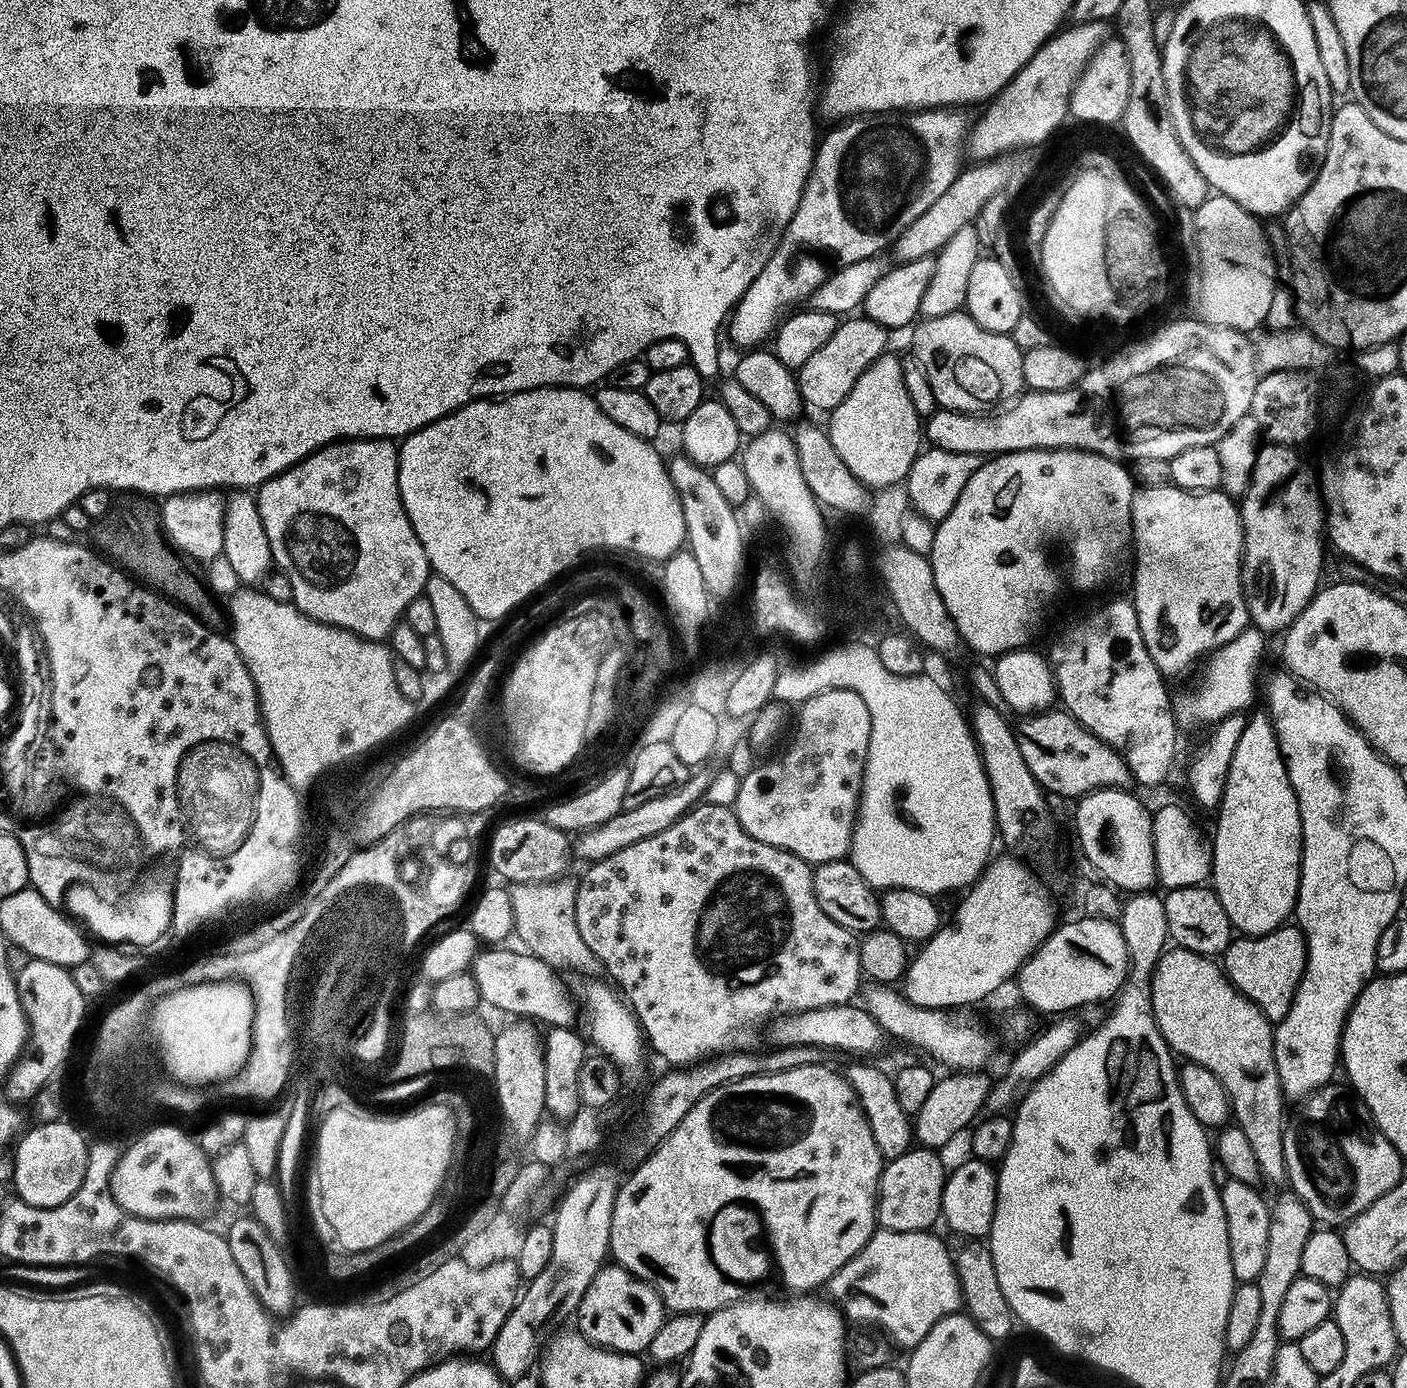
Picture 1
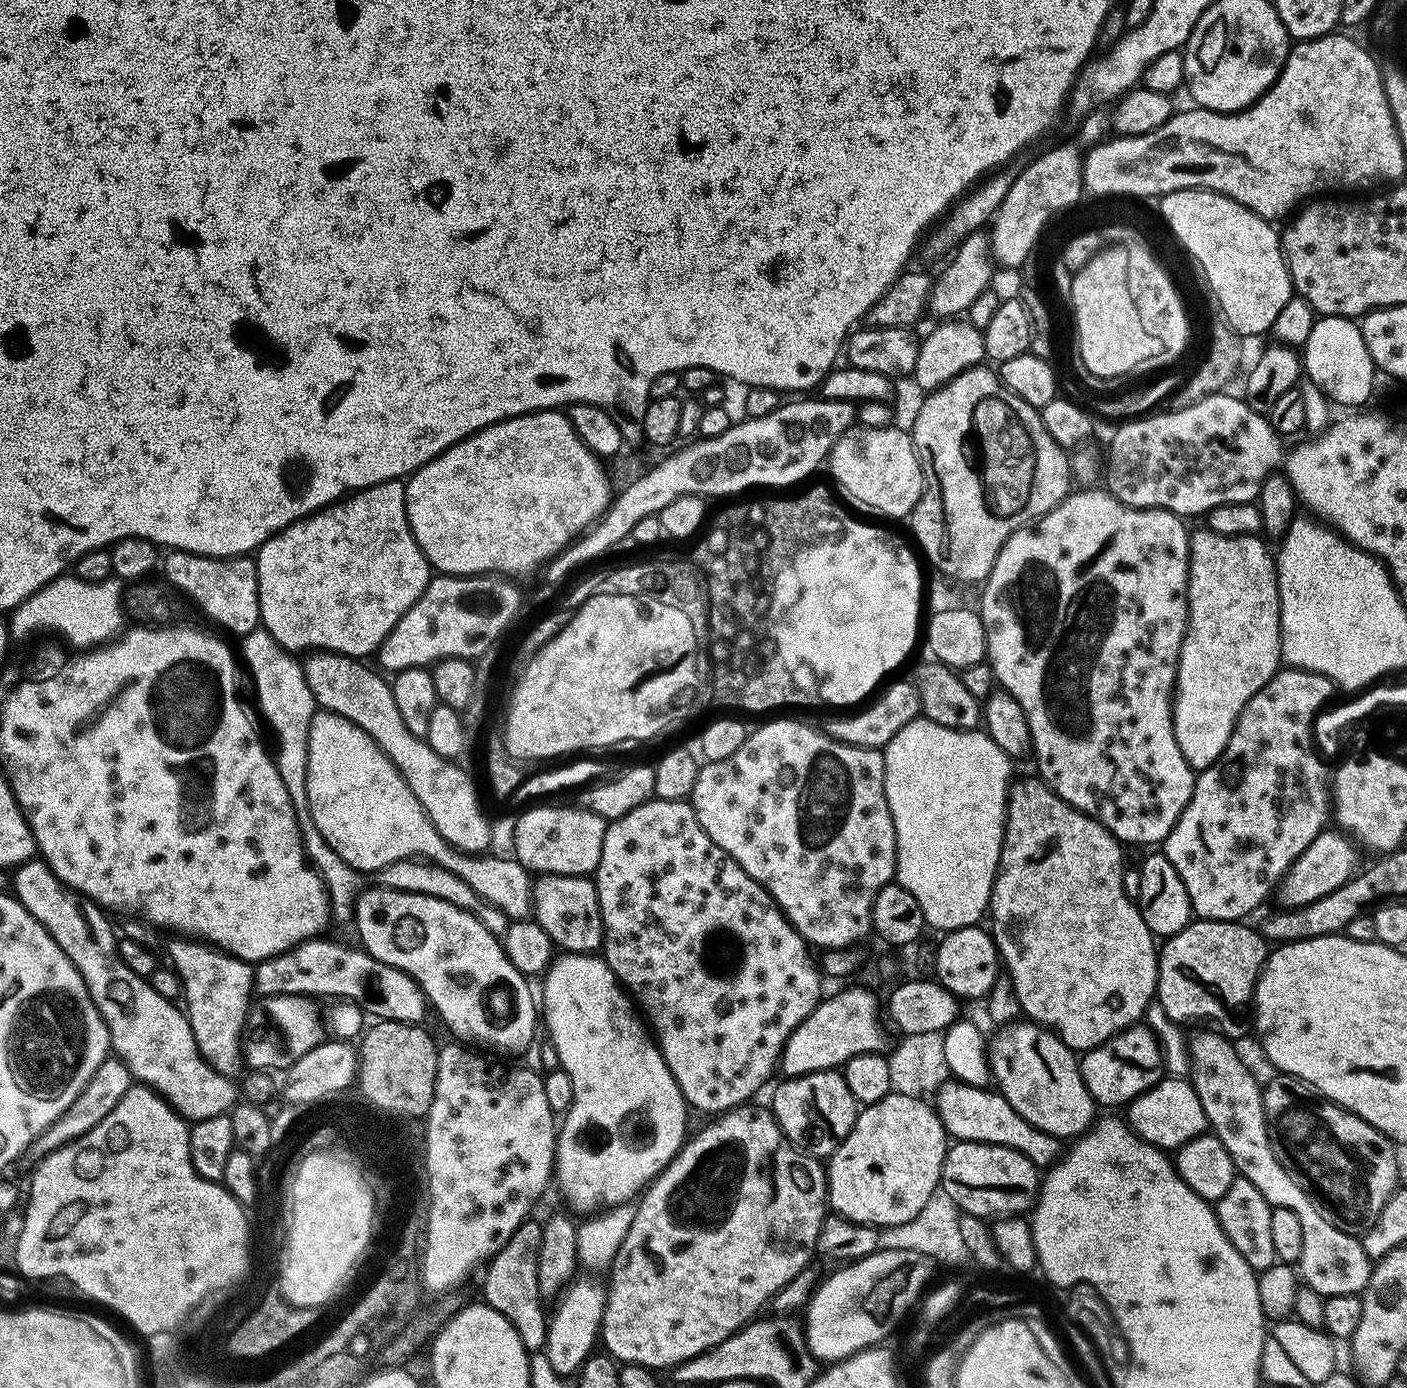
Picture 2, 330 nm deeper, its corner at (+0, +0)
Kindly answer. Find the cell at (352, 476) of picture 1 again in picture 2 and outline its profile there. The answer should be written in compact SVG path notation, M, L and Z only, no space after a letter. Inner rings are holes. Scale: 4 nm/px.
M387 480L361 488L326 508L319 508L269 536L254 553L258 574L260 624L293 654L309 650L368 658L390 630L418 602L430 579L430 565L412 533L406 514L405 481Z

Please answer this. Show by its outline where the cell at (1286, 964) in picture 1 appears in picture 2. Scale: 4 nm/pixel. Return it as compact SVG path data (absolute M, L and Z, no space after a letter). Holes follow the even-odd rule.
M1193 919L1178 934L1167 937L1158 952L1156 969L1156 996L1159 997L1165 1014L1175 1022L1192 1020L1201 1016L1204 1020L1213 1020L1215 1027L1224 1036L1237 1038L1249 1035L1250 1009L1254 1004L1256 981L1260 978L1260 969L1268 960L1269 941L1260 935L1255 927L1247 928L1247 923L1234 920Z

